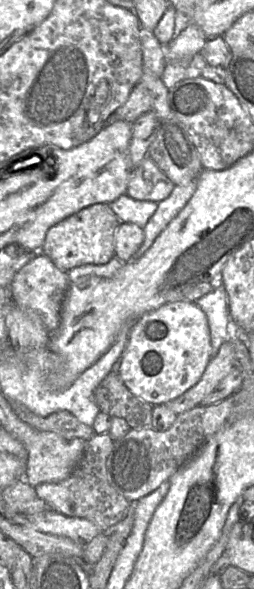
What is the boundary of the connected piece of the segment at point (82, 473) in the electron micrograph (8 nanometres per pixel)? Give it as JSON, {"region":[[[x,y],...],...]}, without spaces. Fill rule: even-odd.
{"region":[[[108,433],[94,434],[86,440],[83,456],[71,475],[60,482],[41,483],[34,489],[38,497],[53,509],[70,517],[85,518],[97,525],[102,533],[121,521],[131,502],[108,481],[106,461],[113,449],[114,440]]]}

